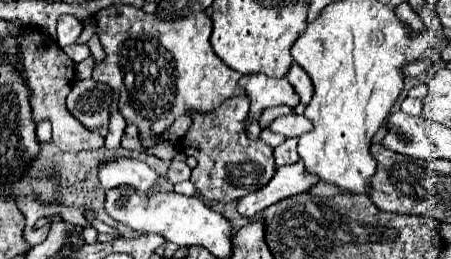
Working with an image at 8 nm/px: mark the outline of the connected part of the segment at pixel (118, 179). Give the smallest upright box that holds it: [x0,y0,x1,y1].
[96,156,158,192]

